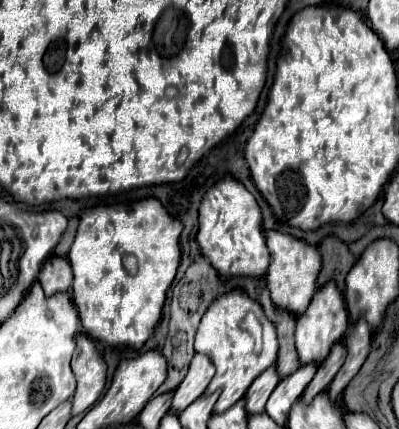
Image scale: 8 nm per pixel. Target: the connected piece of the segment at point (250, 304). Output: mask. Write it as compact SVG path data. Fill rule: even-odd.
M233 289L225 295L219 295L217 299L211 301L211 305L207 307L199 327L197 327L197 335L195 335L195 351L205 353L213 359L213 365L217 367L215 377L211 379L207 393L213 393L215 389L221 389L221 395L215 403L215 413L223 413L225 409L229 409L233 403L237 403L247 387L253 383L253 377L257 377L261 371L265 371L269 365L275 363L277 359L277 351L279 351L279 339L277 339L277 327L275 323L265 315L263 305L255 299L251 299L245 291L241 289ZM253 311L257 315L257 319L263 325L263 347L259 353L253 353L253 343L249 335L239 335L239 327L237 323L241 321L241 317Z

